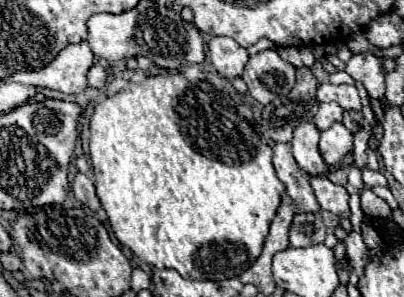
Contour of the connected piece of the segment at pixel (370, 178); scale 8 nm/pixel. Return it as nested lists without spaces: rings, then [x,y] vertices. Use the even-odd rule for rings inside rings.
[[[368,168],[362,170],[362,178],[364,178],[364,184],[366,184],[368,188],[374,188],[374,186],[388,186],[388,180],[386,180],[384,174],[372,172],[372,170],[368,170]]]

